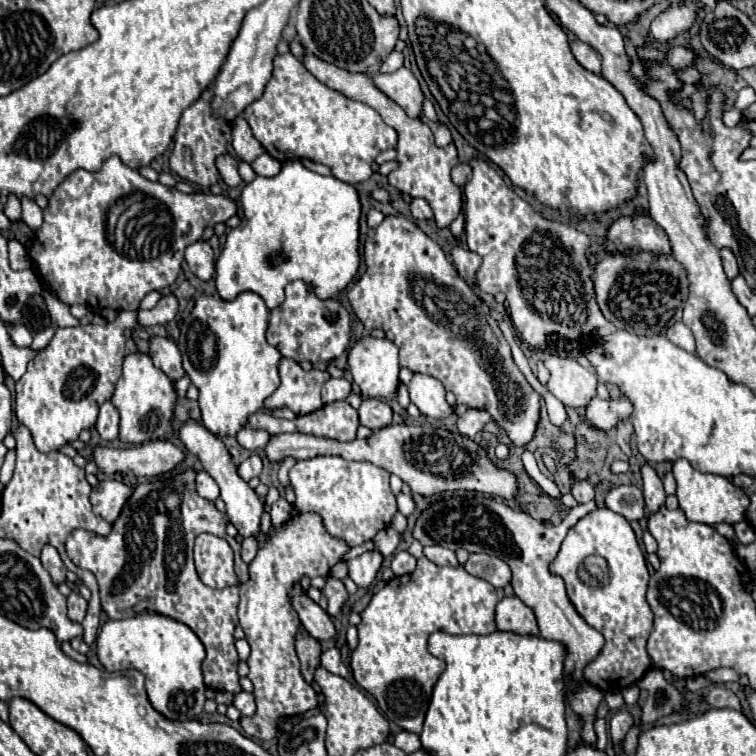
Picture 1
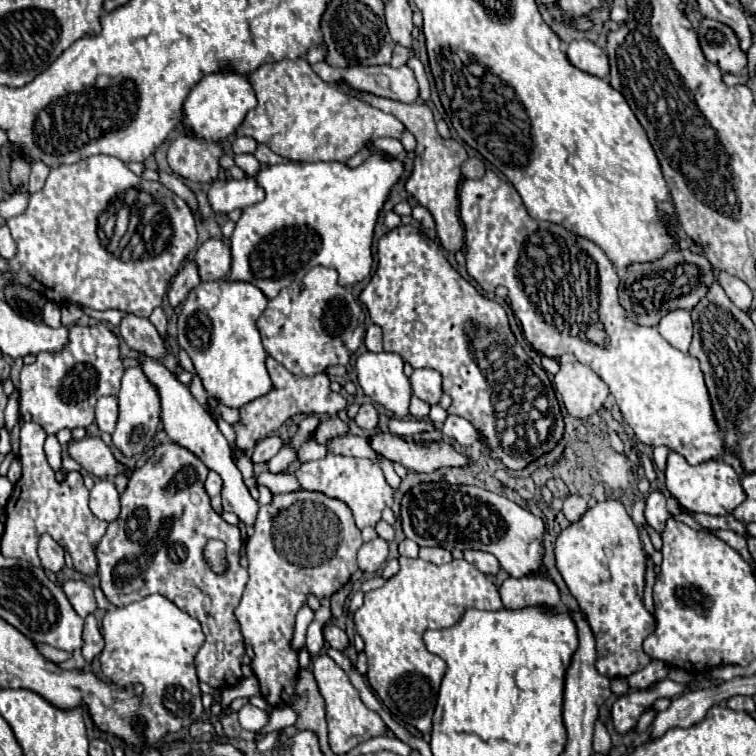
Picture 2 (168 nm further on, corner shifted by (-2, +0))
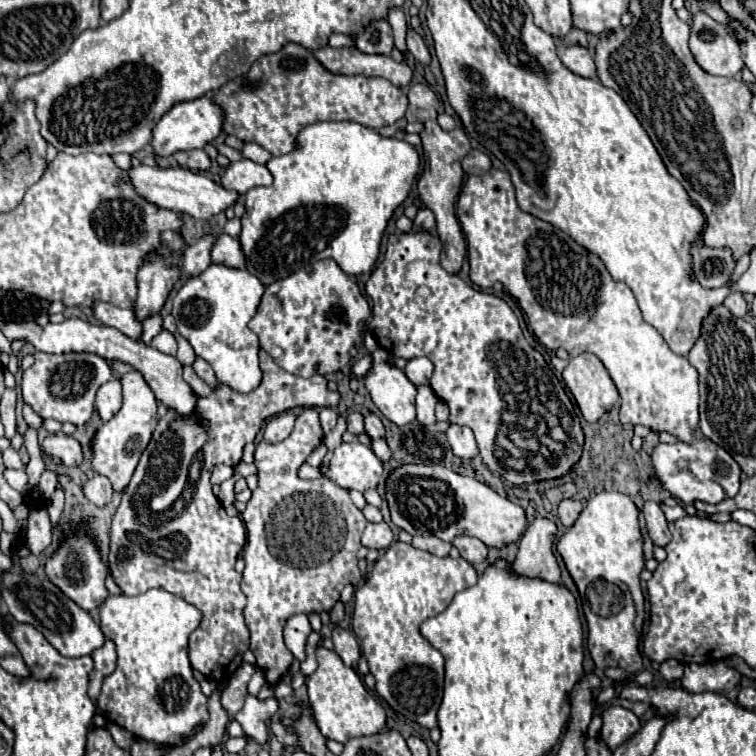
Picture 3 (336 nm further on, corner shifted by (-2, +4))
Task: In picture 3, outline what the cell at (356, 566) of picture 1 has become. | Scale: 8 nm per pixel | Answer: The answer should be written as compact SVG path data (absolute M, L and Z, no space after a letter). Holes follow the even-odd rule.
M385 522L367 524L367 528L361 536L361 544L369 550L385 550L391 542L393 542L393 532Z

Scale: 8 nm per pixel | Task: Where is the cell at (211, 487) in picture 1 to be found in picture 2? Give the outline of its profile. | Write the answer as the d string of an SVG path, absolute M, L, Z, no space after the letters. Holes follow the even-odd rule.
M209 472L209 476L207 476L207 480L205 480L205 488L207 488L207 494L209 496L217 496L217 494L221 494L221 484L223 484L223 480L221 480L221 476L217 474L217 472Z

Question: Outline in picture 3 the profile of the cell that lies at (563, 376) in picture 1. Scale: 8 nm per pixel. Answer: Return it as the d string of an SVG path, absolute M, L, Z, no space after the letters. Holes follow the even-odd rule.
M579 354L571 358L563 370L563 380L587 422L597 422L619 398L603 362L595 354Z

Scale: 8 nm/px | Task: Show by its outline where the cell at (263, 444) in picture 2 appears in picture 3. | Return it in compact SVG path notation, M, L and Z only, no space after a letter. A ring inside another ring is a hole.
M289 412L277 414L271 418L271 422L265 426L265 434L263 434L263 442L267 444L277 444L281 440L285 440L295 424L295 416Z

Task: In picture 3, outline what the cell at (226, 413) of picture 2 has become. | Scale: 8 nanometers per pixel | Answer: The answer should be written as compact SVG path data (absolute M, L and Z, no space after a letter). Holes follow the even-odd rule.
M197 358L197 360L195 360L193 370L195 370L195 374L197 374L199 378L203 378L203 380L209 384L211 390L215 390L215 388L219 386L219 382L217 382L217 378L215 378L215 374L213 374L213 368L211 368L203 358Z

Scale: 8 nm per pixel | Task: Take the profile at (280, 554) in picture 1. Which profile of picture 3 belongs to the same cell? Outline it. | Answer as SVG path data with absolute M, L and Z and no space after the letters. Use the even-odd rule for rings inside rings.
M309 408L297 418L293 432L283 442L277 444L259 442L255 448L259 486L257 490L253 490L253 496L247 502L245 512L241 514L247 528L247 542L243 548L245 570L241 582L241 590L247 596L245 624L251 632L251 652L255 654L257 666L261 666L267 684L271 686L277 686L283 680L293 662L293 656L283 642L283 626L287 618L299 612L307 614L311 610L317 610L315 606L327 606L329 612L333 604L339 600L339 594L345 588L345 584L357 586L361 582L361 572L357 568L355 554L361 548L359 538L363 534L363 528L367 526L363 512L353 504L351 496L341 486L329 480L301 480L297 476L297 468L305 462L311 450L321 444L321 436L323 432L319 426L317 410Z

